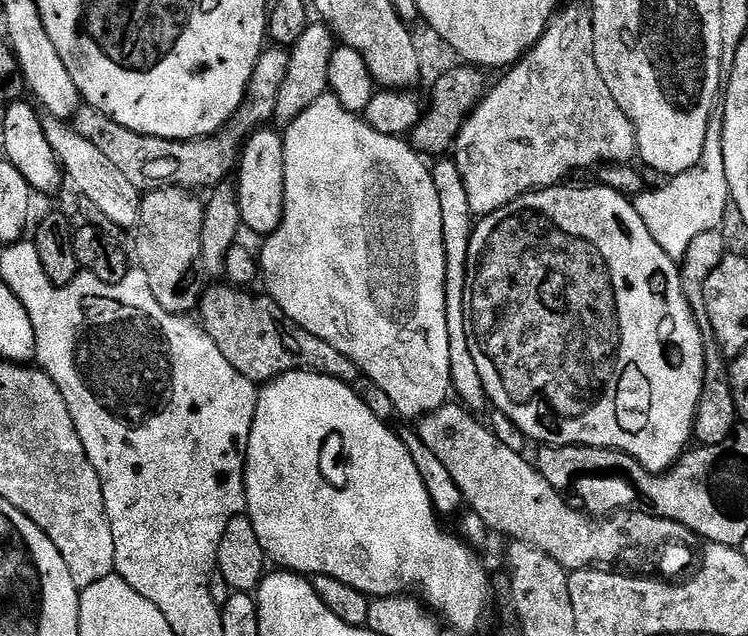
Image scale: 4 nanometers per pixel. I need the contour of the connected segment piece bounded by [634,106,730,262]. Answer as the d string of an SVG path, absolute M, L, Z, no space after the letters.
M716 107L710 116L710 126L706 132L706 146L702 148L702 158L690 170L671 177L661 188L645 190L635 197L638 218L646 222L650 238L666 250L671 260L683 260L690 242L706 230L717 230L723 222L723 215L730 206L728 179L726 178L726 158L724 157L724 110Z

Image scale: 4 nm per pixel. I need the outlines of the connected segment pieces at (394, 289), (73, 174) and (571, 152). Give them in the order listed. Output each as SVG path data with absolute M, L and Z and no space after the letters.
M326 94L322 98L318 98L318 102L314 102L314 106L310 106L310 110L302 110L302 114L298 114L298 118L294 118L292 124L287 125L282 132L284 138L284 213L282 214L282 222L278 226L278 230L274 230L263 241L264 249L259 249L258 263L262 273L262 284L266 287L267 295L272 297L272 301L276 303L286 314L288 320L294 321L298 326L302 326L302 330L306 330L310 334L314 334L318 338L322 338L326 342L330 342L330 346L334 346L334 350L338 350L342 354L346 354L346 358L350 358L356 367L360 369L365 377L372 379L386 390L387 397L393 403L395 411L401 416L414 416L421 418L430 414L432 411L438 410L444 404L449 403L450 393L452 392L452 375L450 374L450 334L448 333L448 319L446 318L446 250L442 242L442 202L438 194L438 186L434 186L434 178L432 177L432 169L426 163L425 157L416 152L411 147L407 139L399 136L387 136L386 134L378 134L378 130L374 130L367 122L363 115L347 112L342 106L342 102L338 102L338 98L331 94Z
M46 116L42 118L42 126L54 157L69 183L71 180L73 186L82 194L81 197L94 203L106 218L110 218L113 227L135 229L139 222L142 194L126 174L110 161L95 141L78 134L75 127L67 121Z
M572 4L569 8L567 6L561 7L541 34L540 40L519 61L509 67L504 74L505 76L496 85L493 83L485 91L483 99L479 101L471 115L462 124L460 132L455 136L454 159L458 166L458 174L462 174L462 182L466 186L466 199L470 202L473 217L479 218L494 214L494 210L502 210L502 206L514 202L519 196L524 196L528 192L536 192L539 188L545 187L544 148L556 148L552 152L553 158L556 159L552 168L556 172L562 171L563 168L568 172L576 172L579 168L594 167L593 169L595 169L597 166L606 164L627 164L629 162L624 159L624 156L620 156L620 152L631 152L634 157L637 155L634 126L630 122L630 118L626 118L626 114L618 106L618 102L614 102L614 94L610 94L606 82L602 82L602 74L598 74L598 66L594 62L594 22L592 21L591 7L584 5L583 8L580 4Z

